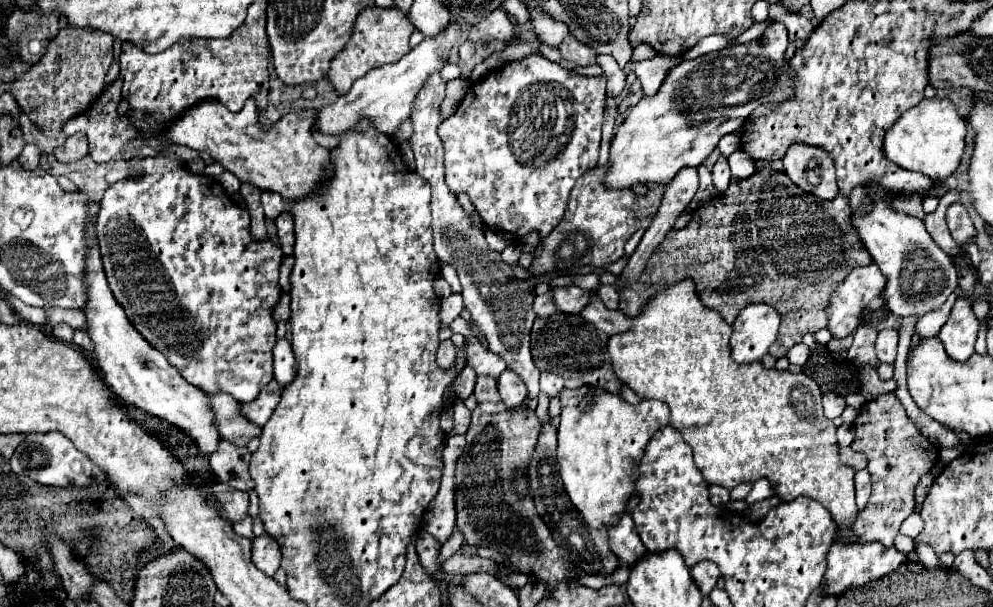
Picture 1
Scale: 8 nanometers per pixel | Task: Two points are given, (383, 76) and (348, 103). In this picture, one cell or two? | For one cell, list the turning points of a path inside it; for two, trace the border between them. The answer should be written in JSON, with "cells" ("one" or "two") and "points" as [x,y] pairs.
{"cells":"one","points":[[355,106]]}

